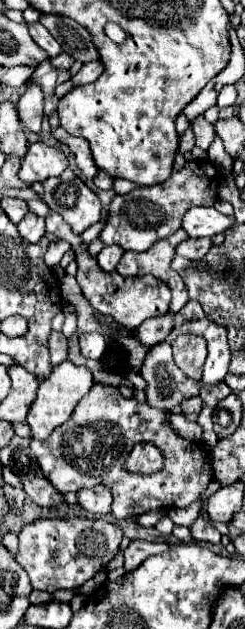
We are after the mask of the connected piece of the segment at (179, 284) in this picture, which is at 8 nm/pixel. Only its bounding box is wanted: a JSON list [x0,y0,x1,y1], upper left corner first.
[167,270,189,312]

